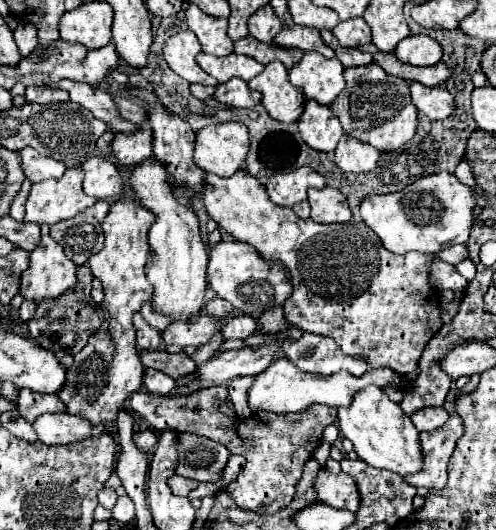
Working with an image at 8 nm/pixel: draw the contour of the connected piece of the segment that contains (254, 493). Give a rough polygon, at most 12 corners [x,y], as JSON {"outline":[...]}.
{"outline":[[226,386],[134,392],[152,428],[176,428],[246,458],[224,492],[276,514],[336,422],[336,408],[222,416]]}

